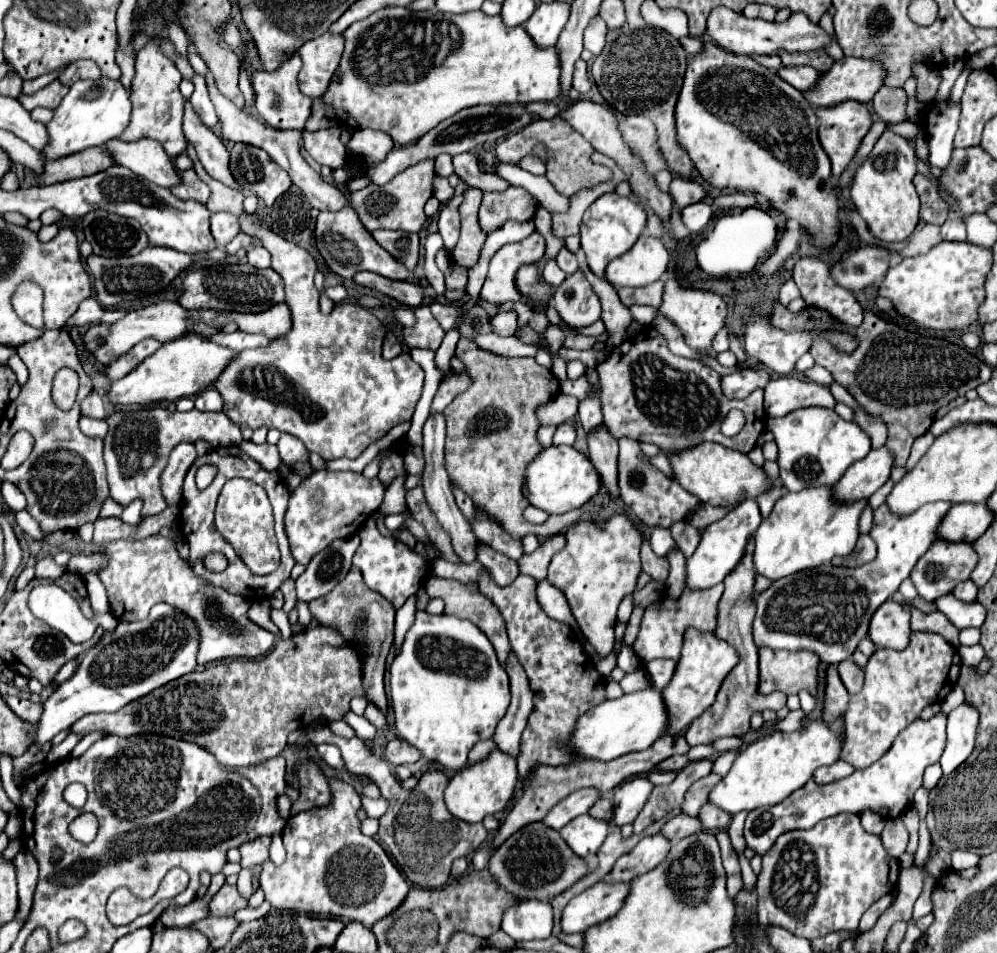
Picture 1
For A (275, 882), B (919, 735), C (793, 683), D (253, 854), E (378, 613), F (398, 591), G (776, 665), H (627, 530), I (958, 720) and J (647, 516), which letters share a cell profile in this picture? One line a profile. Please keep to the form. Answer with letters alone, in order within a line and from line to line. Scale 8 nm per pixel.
A
B
C G
D
E
F
H
I
J

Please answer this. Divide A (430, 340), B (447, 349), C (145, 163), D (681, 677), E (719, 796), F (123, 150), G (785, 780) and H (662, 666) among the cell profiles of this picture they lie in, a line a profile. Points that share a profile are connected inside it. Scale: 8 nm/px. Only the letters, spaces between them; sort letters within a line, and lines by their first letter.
A
B
C F
D
E G
H

